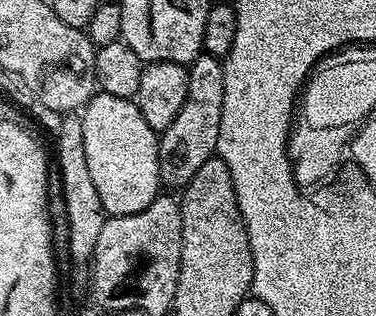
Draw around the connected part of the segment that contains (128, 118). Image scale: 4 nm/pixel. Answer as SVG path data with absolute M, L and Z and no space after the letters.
M104 91L95 94L80 115L84 126L84 155L88 158L88 170L107 217L144 210L160 194L159 133L144 122L144 114L140 114L133 99L125 100Z

